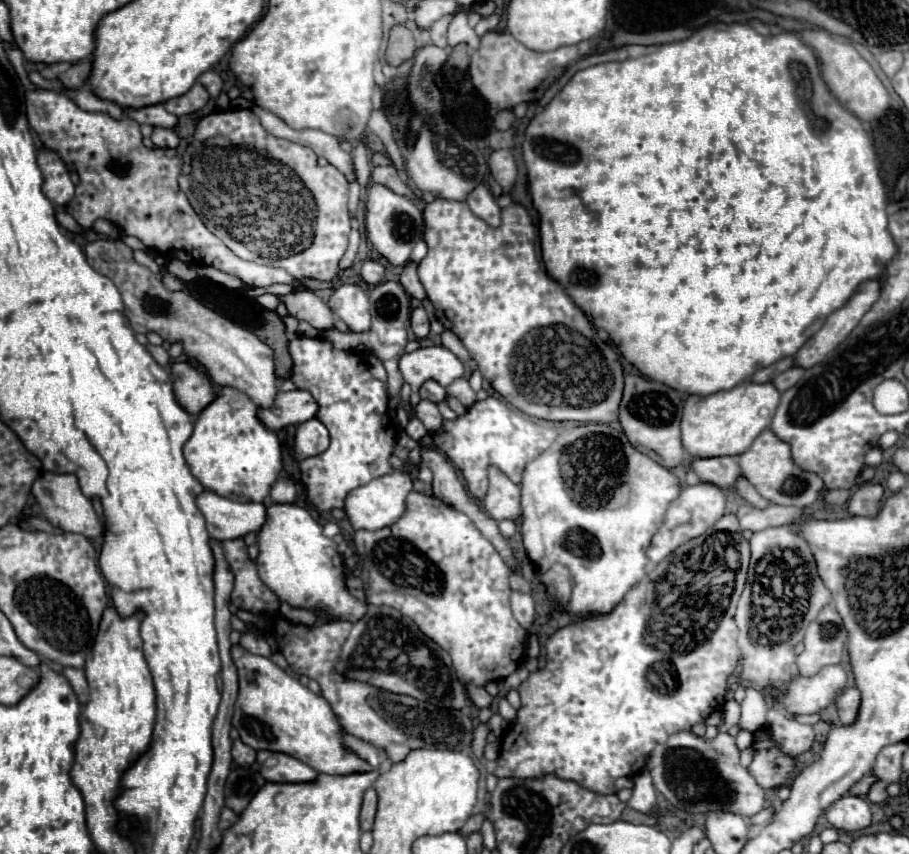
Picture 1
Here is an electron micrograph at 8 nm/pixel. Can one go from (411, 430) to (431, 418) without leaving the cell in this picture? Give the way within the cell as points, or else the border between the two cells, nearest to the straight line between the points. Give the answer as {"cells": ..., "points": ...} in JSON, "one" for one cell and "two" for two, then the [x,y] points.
{"cells":"two","points":[[415,417],[418,418],[418,420],[422,421],[422,424],[426,426],[426,428],[429,430],[429,433]]}

